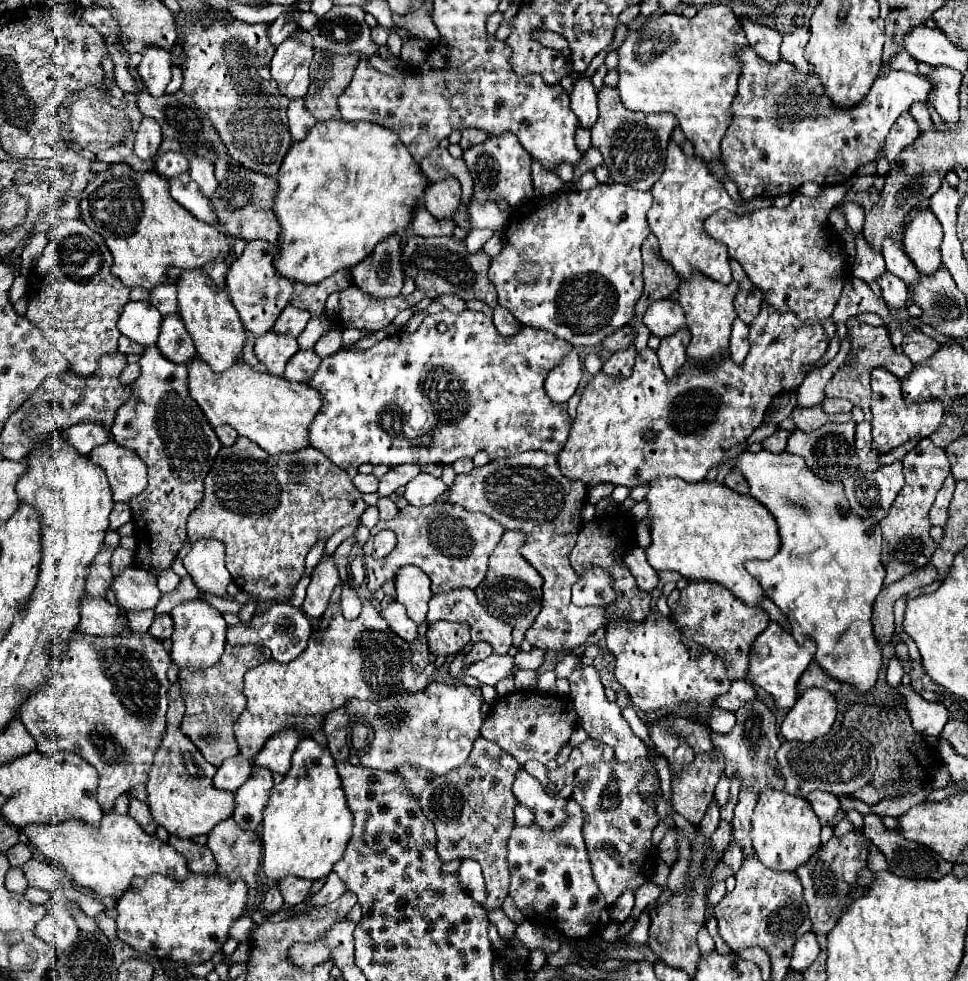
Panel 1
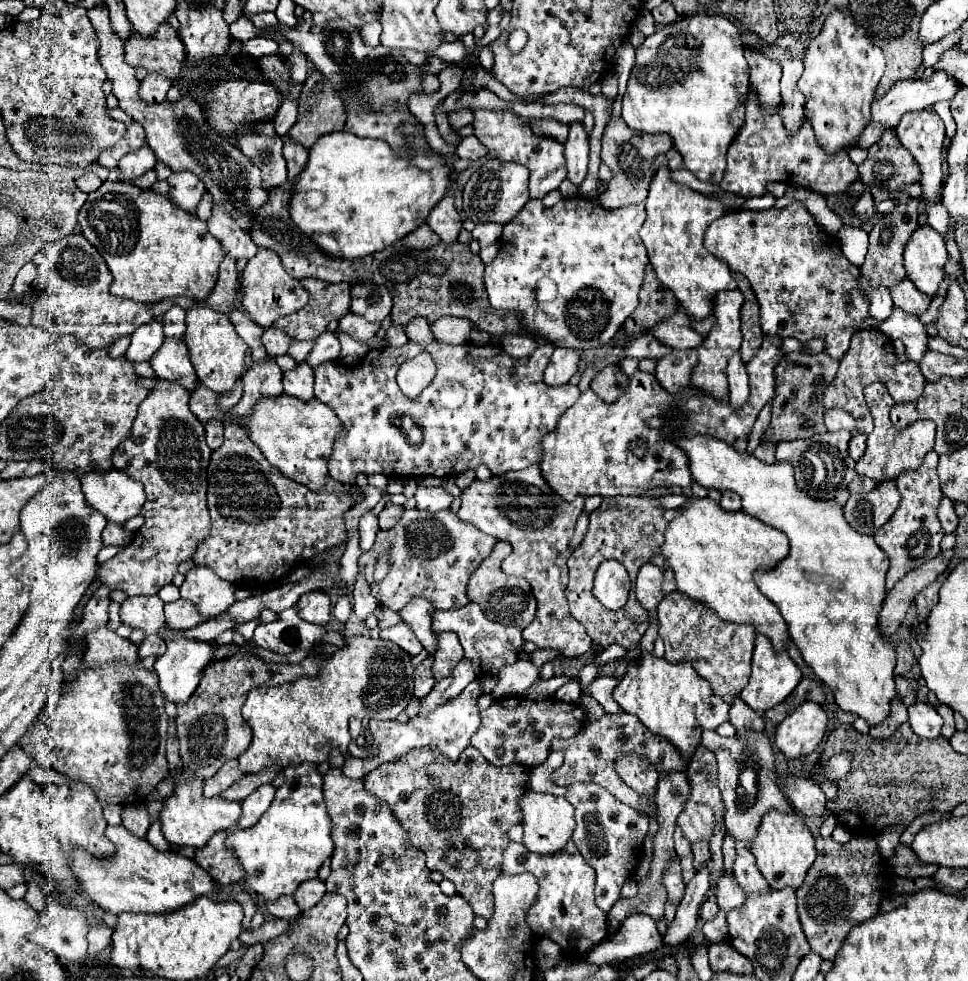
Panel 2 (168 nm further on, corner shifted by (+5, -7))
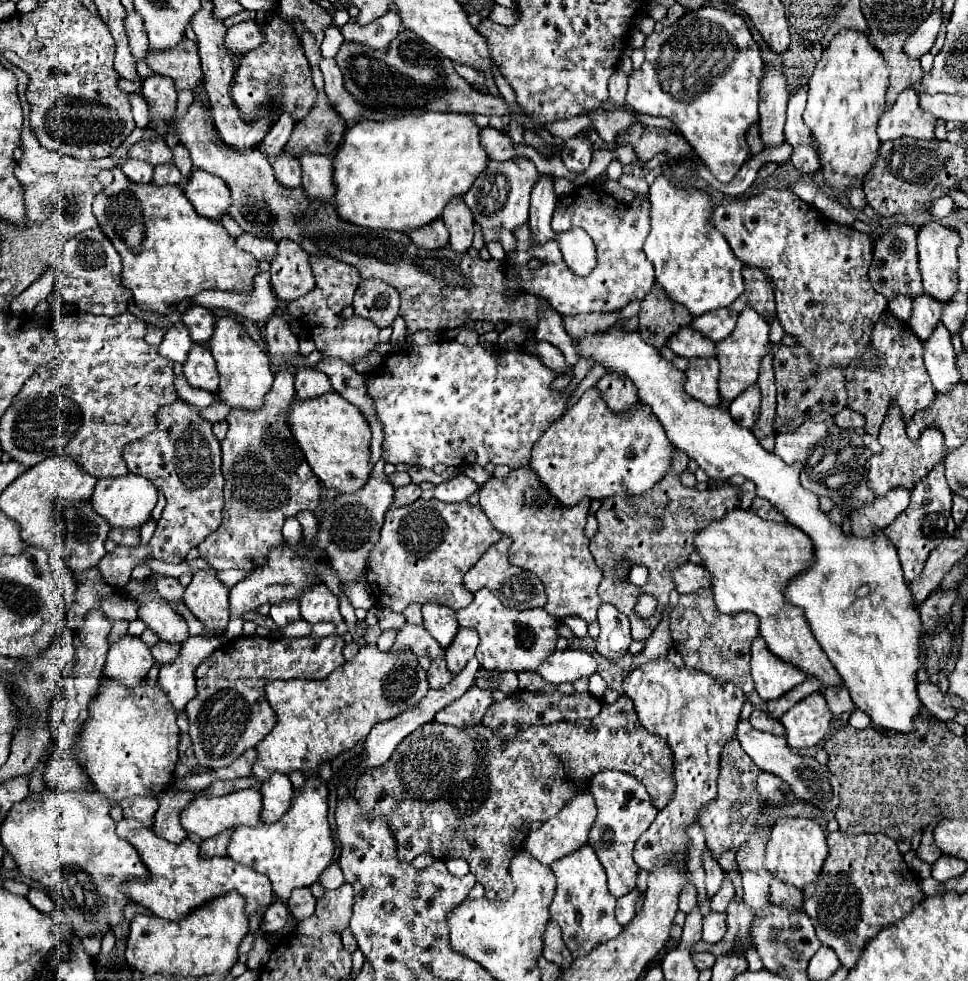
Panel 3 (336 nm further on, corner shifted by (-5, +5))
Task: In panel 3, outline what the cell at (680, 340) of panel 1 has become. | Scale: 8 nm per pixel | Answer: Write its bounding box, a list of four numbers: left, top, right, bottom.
[685,358,721,406]

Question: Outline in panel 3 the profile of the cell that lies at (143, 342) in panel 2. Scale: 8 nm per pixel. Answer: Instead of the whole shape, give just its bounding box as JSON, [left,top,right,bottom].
[159,324,193,364]

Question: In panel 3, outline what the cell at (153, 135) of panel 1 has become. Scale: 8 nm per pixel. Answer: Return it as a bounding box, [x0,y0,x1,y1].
[121,158,153,184]

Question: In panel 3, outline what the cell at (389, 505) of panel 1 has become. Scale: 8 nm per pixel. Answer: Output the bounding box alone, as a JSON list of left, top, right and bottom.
[391,484,421,508]

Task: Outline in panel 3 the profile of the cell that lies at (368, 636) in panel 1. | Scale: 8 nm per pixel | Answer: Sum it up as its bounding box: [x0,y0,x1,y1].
[253,644,427,782]

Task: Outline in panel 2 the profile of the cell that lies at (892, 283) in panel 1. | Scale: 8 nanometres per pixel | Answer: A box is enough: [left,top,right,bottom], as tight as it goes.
[879,308,927,362]

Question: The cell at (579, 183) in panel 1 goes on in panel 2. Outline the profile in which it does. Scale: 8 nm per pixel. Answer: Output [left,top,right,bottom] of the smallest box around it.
[565,122,589,186]

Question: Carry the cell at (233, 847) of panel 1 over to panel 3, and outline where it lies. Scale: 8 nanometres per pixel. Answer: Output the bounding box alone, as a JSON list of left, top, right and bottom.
[199,830,233,858]

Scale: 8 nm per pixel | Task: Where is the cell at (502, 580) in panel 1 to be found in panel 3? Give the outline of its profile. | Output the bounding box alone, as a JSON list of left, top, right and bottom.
[463,536,547,610]

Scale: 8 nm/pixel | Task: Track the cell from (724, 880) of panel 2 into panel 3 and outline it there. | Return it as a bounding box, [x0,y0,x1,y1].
[709,900,753,958]

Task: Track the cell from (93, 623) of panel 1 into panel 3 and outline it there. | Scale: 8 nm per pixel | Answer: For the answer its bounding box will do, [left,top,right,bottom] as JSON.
[105,636,153,686]

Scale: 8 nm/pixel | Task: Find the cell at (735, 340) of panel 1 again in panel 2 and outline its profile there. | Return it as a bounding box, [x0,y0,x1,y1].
[727,350,749,408]

